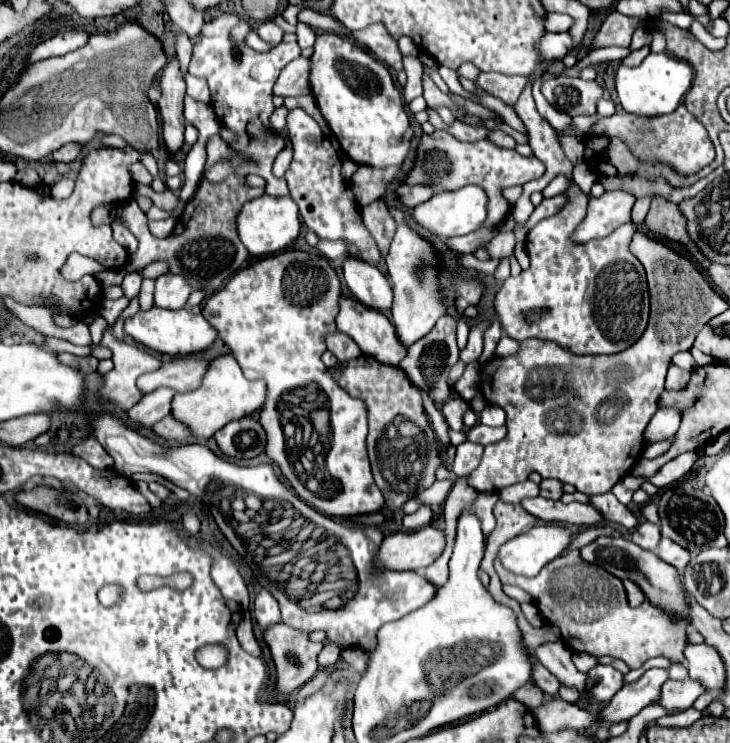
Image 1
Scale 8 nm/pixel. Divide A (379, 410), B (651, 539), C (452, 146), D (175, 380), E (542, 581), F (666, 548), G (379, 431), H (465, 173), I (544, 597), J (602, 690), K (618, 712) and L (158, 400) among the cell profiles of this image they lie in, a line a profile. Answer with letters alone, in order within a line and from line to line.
A G
B
C H
D
E I
F
J
K
L

